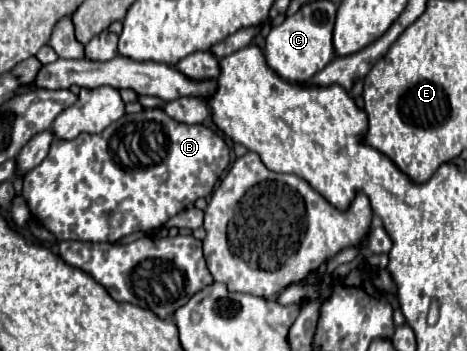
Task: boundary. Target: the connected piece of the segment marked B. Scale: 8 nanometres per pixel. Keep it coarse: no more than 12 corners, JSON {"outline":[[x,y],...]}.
{"outline":[[162,109],[52,141],[24,175],[58,241],[118,241],[208,197],[218,133]]}

